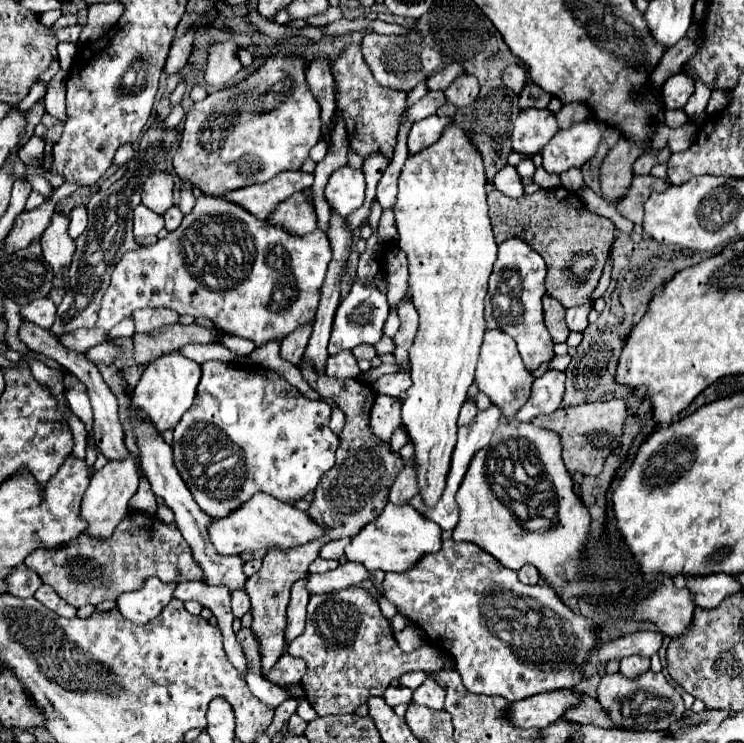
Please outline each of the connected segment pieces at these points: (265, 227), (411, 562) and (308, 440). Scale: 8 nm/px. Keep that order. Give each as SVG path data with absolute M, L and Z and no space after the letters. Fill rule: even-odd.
M202 195L196 199L196 207L184 217L176 231L168 233L164 239L158 239L154 245L136 247L134 251L126 251L122 255L112 271L112 281L102 299L98 327L110 331L136 309L166 307L174 309L178 315L208 317L216 327L224 327L226 333L264 345L270 339L284 339L298 325L314 319L320 301L320 287L330 259L332 249L324 231L316 229L304 237L288 235L284 229L272 227L266 221L248 215L242 207L226 203L224 197ZM276 247L284 249L284 269L276 269Z
M388 502L380 519L364 527L364 531L360 531L356 539L352 539L352 543L346 547L344 553L348 561L362 563L368 571L380 569L384 573L404 573L410 567L414 567L424 555L436 553L440 549L442 545L440 533L442 529L436 527L436 523L432 523L430 519L424 519L424 515L420 515L414 507Z
M206 361L206 363L202 363L200 369L202 369L202 377L200 377L200 383L198 383L198 389L196 389L194 405L184 413L184 419L180 419L180 423L176 425L174 443L172 443L174 465L176 465L178 473L180 473L180 477L184 479L186 487L194 495L196 503L200 505L200 509L204 513L208 513L210 517L220 519L220 517L230 515L232 511L236 511L240 505L244 505L254 493L268 493L268 495L272 495L272 497L276 497L276 499L280 499L284 503L290 503L290 505L300 501L304 495L314 493L314 489L316 489L318 481L322 479L322 475L334 467L334 453L336 453L336 449L340 445L340 439L328 427L332 407L326 401L310 401L310 399L306 399L296 387L292 387L276 371L270 371L270 369L260 367L260 365L242 367L242 365L230 365L230 363L222 363L222 361Z

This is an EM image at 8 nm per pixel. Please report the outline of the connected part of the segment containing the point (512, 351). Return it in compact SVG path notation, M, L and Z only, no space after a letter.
M486 331L484 343L480 349L480 361L476 367L476 387L490 397L490 401L500 407L502 415L508 419L510 427L518 427L516 413L518 409L530 399L530 389L532 389L534 377L526 371L520 353L516 351L516 343L510 335L504 335L502 331Z

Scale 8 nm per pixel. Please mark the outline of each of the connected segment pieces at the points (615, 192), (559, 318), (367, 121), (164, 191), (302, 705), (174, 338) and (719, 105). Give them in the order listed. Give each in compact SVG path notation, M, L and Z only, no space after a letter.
M624 137L608 151L600 165L600 189L602 197L610 203L618 203L630 189L632 163L642 155L640 147L628 143Z
M544 295L542 297L542 305L544 305L544 323L552 335L552 341L554 343L564 343L566 337L568 337L568 327L566 327L566 321L564 321L564 307L554 301L550 295Z
M356 41L346 43L342 53L336 57L336 61L332 63L332 75L336 85L336 113L338 113L332 117L332 127L338 123L338 117L344 119L350 147L360 157L368 157L370 153L376 151L380 151L386 157L392 157L400 127L400 115L406 109L406 93L386 89L376 83L362 57L360 43Z
M152 173L142 191L142 203L158 215L164 215L172 207L172 177L168 173Z
M306 699L299 701L298 708L296 711L298 715L306 722L310 722L318 717L314 708Z
M172 325L146 335L136 333L134 339L134 359L136 363L148 365L166 353L178 351L188 343L218 343L224 337L222 329L206 329L200 325Z
M714 89L710 103L706 107L708 113L716 113L716 111L724 111L724 107L728 105L728 91L726 89Z

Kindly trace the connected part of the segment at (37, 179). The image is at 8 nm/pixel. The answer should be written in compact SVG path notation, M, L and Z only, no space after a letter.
M31 176L28 180L30 184L33 184L33 190L39 192L45 198L45 201L48 201L49 196L53 191L50 183L40 176Z

